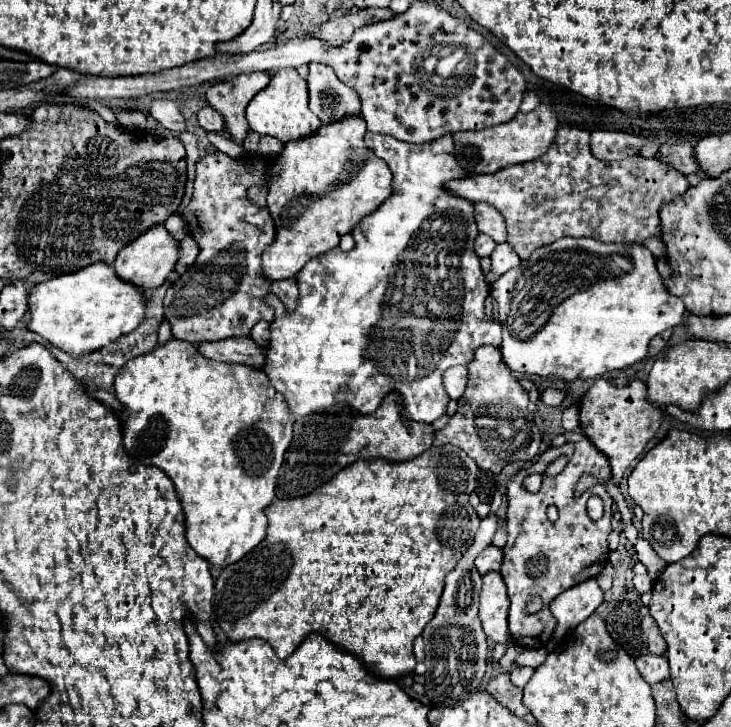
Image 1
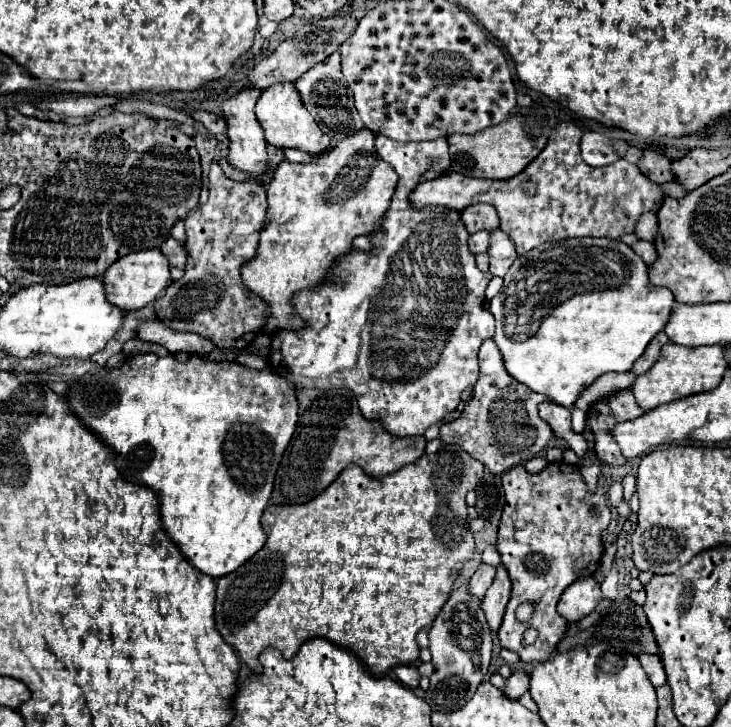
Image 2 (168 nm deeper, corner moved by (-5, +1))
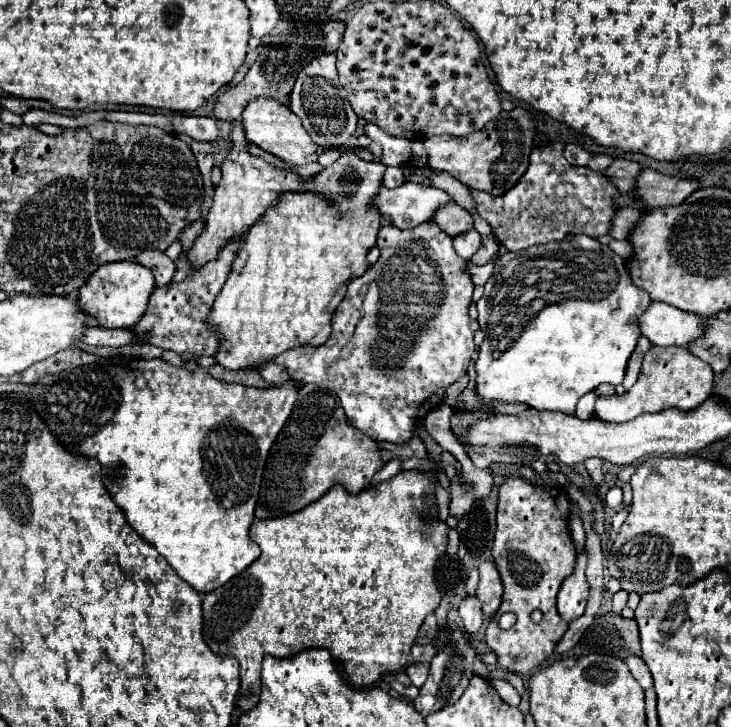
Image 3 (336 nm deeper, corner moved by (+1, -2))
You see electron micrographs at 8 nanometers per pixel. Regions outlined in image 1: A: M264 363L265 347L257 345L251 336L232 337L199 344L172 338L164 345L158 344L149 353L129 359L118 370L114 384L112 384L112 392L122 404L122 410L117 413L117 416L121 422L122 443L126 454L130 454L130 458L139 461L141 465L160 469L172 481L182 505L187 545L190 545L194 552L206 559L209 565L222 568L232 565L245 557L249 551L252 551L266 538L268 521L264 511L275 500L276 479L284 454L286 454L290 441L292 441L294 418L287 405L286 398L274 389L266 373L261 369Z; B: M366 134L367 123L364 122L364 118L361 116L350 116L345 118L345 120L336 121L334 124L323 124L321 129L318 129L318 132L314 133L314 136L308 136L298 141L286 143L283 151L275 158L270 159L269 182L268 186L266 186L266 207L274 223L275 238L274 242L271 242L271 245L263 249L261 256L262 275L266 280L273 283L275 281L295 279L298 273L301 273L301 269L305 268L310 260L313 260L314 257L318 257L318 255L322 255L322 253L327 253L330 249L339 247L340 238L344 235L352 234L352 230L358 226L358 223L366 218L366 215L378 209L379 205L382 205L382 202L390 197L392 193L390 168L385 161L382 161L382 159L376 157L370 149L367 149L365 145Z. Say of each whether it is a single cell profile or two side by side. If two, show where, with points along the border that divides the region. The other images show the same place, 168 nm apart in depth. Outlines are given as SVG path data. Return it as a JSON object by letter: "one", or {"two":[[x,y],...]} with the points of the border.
{"A":{"two":[[195,344],[195,348],[208,358],[223,362],[249,364],[260,368]]},"B":"one"}

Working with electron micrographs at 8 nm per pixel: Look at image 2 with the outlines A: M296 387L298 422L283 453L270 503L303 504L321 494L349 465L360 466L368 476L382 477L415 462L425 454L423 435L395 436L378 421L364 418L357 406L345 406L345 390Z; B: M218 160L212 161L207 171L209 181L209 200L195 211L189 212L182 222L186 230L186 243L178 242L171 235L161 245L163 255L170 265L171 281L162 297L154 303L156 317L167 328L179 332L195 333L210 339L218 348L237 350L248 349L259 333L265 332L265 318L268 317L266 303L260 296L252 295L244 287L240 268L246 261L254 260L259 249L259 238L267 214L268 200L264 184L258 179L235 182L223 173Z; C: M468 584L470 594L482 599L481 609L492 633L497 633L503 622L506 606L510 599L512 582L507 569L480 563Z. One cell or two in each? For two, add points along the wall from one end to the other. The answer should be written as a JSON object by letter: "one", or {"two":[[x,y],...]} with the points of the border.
{"A":"one","B":{"two":[[186,243],[187,260],[183,274],[179,279],[171,281]]},"C":{"two":[[496,567],[494,577],[482,599]]}}

